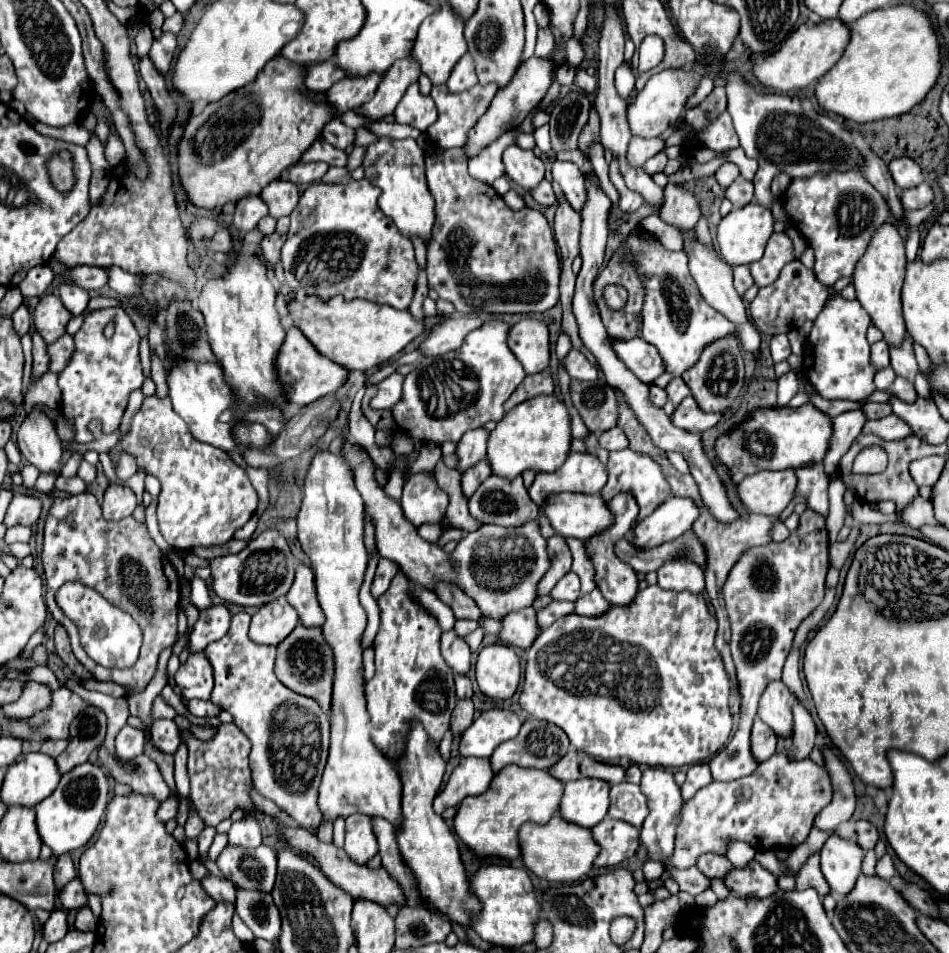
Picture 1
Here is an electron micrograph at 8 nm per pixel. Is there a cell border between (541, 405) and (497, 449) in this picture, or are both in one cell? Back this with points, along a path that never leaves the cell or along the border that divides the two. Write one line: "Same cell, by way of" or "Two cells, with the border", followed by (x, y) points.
Same cell, by way of (541, 422), (517, 442)

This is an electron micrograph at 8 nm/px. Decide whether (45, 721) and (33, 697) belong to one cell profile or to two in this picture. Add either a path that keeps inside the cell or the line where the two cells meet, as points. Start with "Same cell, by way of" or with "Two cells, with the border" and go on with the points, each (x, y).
Two cells, with the border (5, 720), (27, 720), (30, 719), (32, 716), (35, 716), (37, 711), (45, 711), (45, 709), (49, 708), (51, 704), (51, 692)

